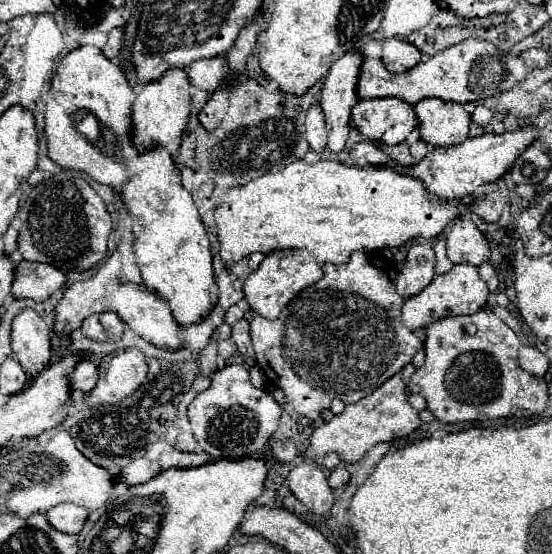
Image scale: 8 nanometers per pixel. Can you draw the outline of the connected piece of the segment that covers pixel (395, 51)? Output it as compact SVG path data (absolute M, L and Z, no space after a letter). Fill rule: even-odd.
M388 38L384 40L384 66L388 72L392 74L400 74L412 66L416 66L420 62L422 54L420 50L400 38Z

